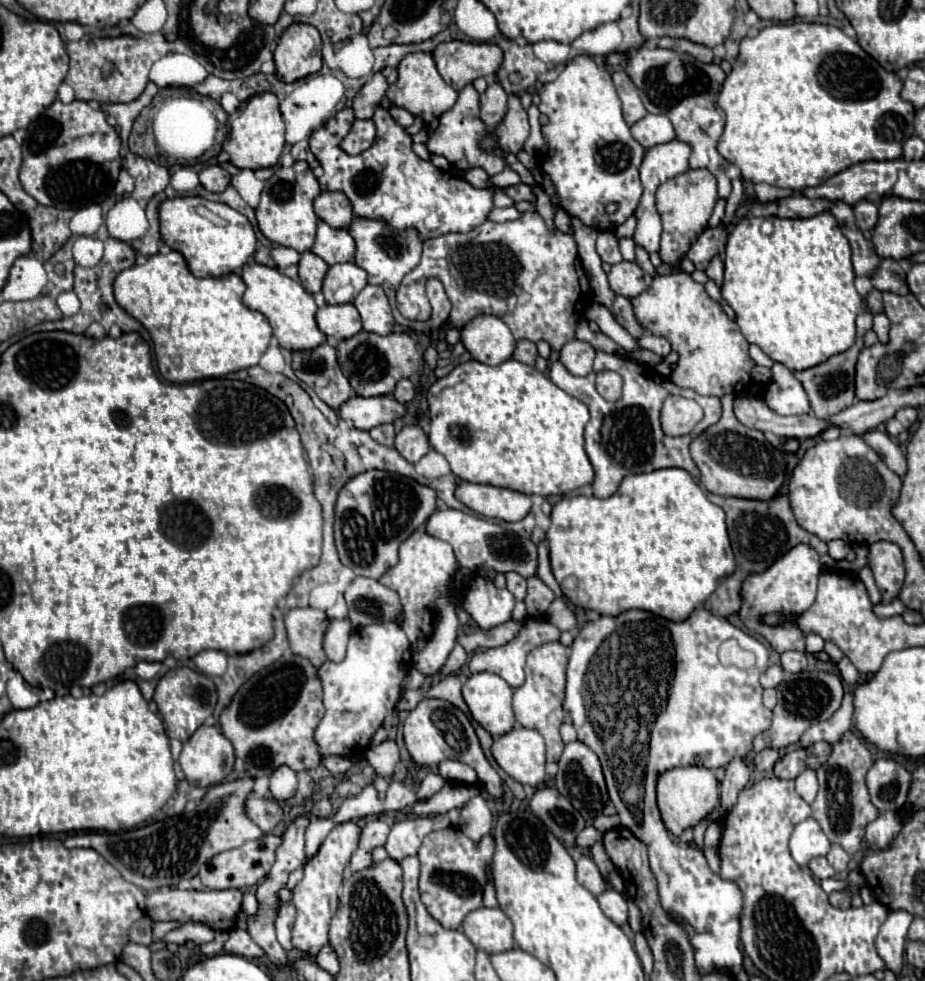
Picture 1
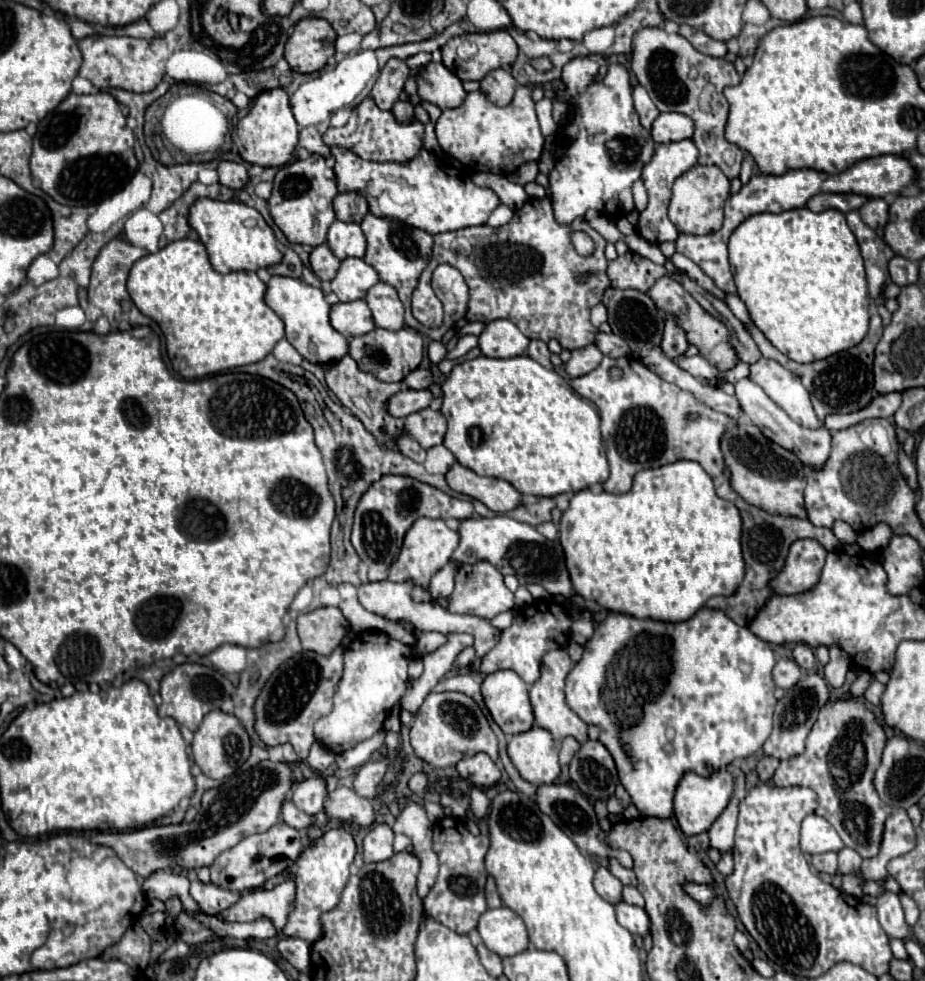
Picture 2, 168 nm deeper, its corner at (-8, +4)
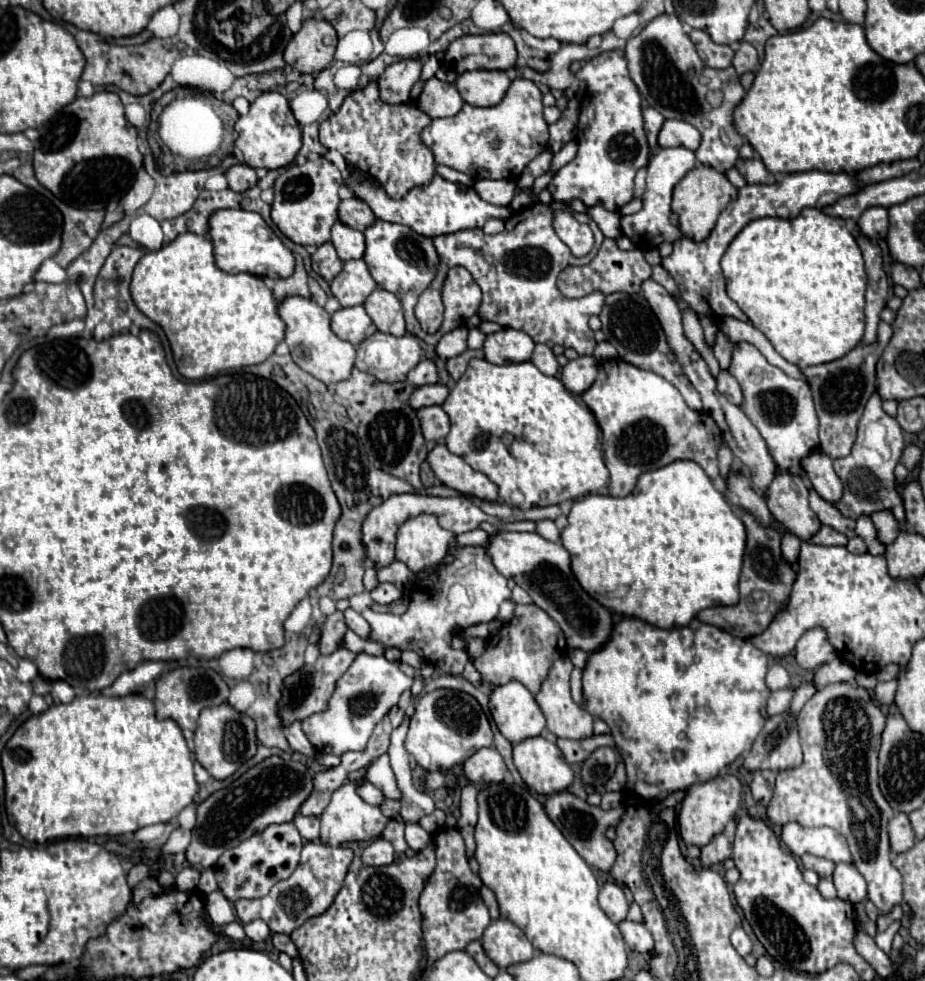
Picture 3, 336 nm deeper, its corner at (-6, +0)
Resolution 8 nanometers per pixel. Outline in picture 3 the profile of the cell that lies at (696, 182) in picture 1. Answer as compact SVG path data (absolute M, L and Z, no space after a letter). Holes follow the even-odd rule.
M698 163L676 187L674 187L674 199L672 199L672 211L680 215L680 231L694 239L694 241L704 241L710 231L714 229L714 223L718 215L726 209L730 201L736 199L738 189L726 179L724 173L712 169L710 165Z

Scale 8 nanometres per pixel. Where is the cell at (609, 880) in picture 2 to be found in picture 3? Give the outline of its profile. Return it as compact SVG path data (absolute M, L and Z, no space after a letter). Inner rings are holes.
M604 883L604 887L600 889L600 909L614 921L620 923L626 919L628 913L628 901L624 897L624 891L620 885L616 883Z

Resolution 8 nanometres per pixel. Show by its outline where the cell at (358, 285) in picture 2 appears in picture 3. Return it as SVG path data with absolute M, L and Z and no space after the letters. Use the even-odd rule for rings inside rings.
M364 259L346 261L340 275L332 279L330 289L342 307L354 307L362 305L364 299L376 289L376 281L372 279Z

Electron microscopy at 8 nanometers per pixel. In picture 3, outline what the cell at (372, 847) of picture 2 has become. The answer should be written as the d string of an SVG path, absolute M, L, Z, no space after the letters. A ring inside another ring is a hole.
M374 839L362 853L364 865L390 865L394 861L394 847L386 839Z

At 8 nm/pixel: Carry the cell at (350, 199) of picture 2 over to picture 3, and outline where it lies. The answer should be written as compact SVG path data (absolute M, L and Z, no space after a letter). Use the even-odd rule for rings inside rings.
M358 197L344 199L340 203L338 215L340 215L340 221L344 225L348 225L352 229L358 229L358 231L364 231L366 227L370 227L376 221L376 215L372 213L372 209Z

